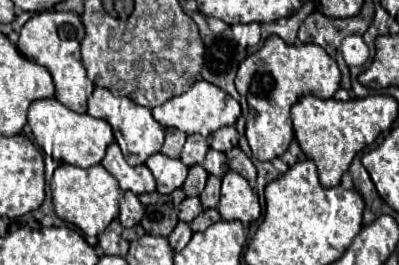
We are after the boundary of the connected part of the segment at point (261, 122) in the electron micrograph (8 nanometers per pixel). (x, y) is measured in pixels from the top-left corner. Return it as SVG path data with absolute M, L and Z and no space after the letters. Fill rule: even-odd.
M269 37L257 53L249 55L239 65L235 77L235 87L247 97L249 105L247 141L253 157L259 161L273 161L275 157L281 157L293 139L293 125L289 119L291 107L305 95L331 99L339 89L339 81L339 67L323 47L313 43L295 47L279 41L279 37Z

